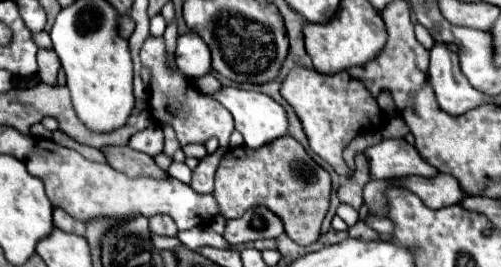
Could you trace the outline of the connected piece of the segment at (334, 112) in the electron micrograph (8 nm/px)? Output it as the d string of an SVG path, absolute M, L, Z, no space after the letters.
M293 67L285 81L281 83L281 97L293 107L297 113L303 131L307 135L309 147L325 159L339 175L347 175L349 169L343 161L343 149L345 145L357 137L367 123L379 127L383 123L383 113L377 105L377 101L365 91L363 83L351 79L347 71L339 71L335 75L323 75L315 69L307 67Z

